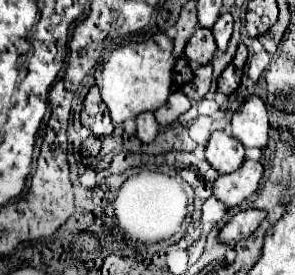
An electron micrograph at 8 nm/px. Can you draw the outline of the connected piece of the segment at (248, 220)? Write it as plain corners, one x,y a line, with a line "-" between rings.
247,209
239,211
229,219
229,223
219,231
219,241
221,243
231,243
231,241
243,241
247,239
263,221
265,213
259,213
257,209

